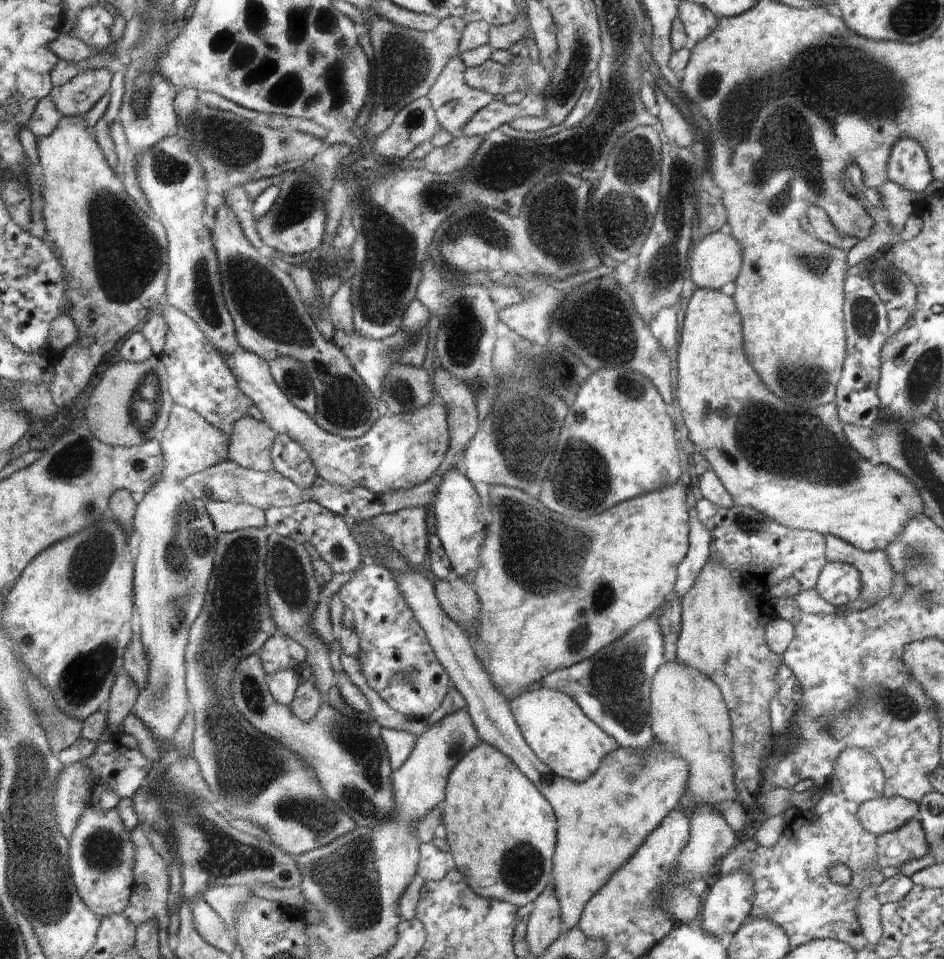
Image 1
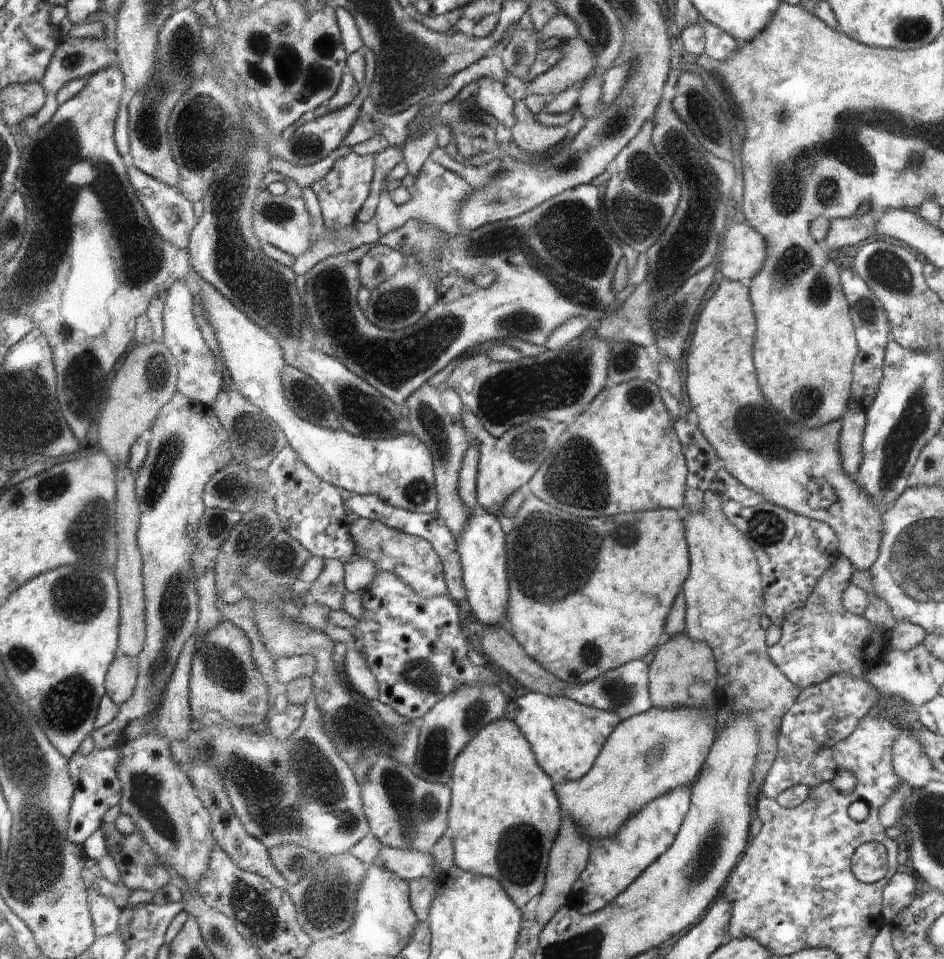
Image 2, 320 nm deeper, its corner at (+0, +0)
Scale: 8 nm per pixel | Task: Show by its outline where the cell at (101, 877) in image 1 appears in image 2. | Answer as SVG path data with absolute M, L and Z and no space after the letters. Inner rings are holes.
M90 889L90 912L94 912L94 928L98 928L98 937L116 933L120 926L121 908L110 897Z

